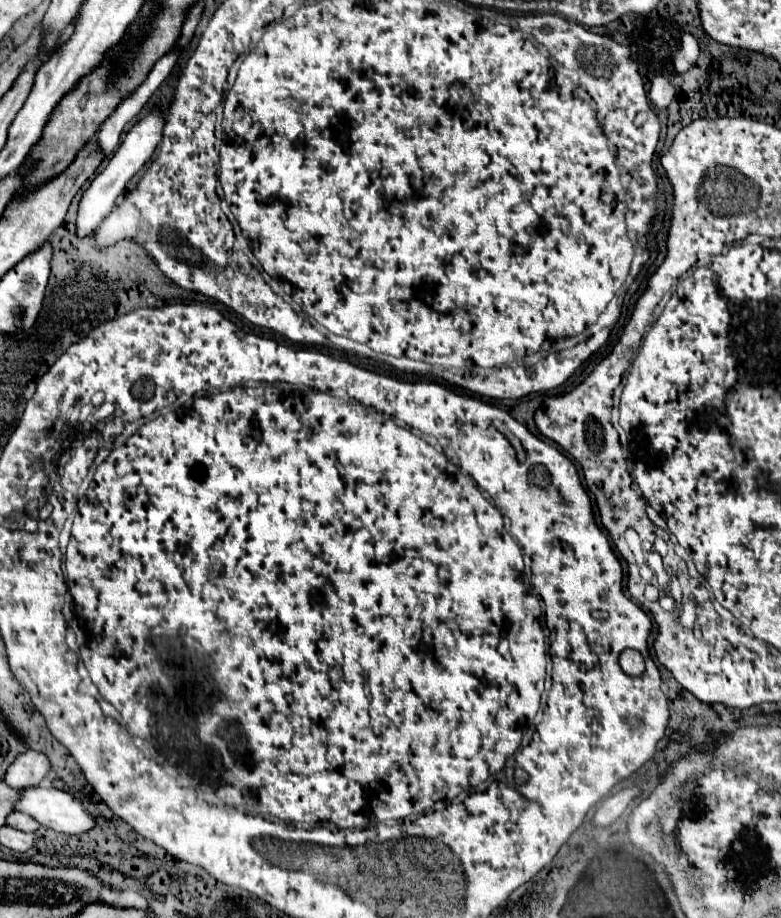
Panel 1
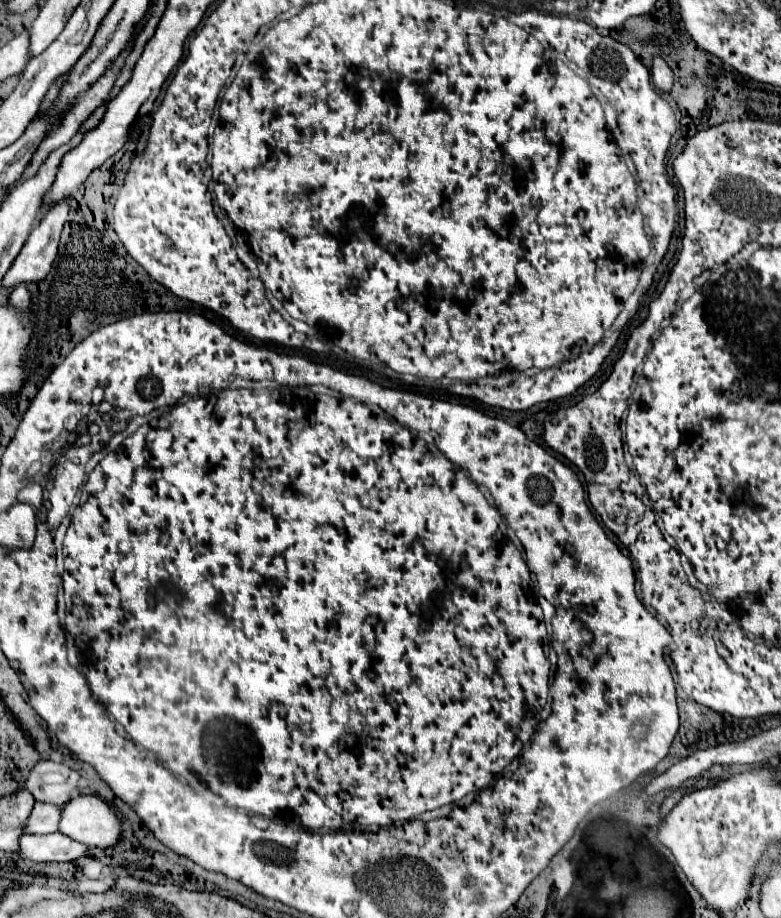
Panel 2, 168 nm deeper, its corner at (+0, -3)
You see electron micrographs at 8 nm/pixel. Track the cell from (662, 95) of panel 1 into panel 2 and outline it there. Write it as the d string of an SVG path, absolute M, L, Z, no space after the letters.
M653 57L653 67L651 67L651 79L657 89L661 91L671 91L673 87L673 71L665 63L663 57Z

